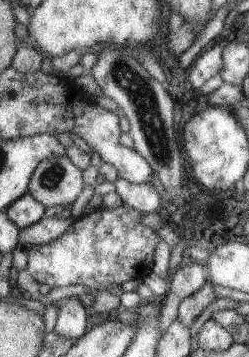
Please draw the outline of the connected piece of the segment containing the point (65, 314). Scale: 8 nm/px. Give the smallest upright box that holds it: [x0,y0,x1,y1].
[55,296,91,339]

